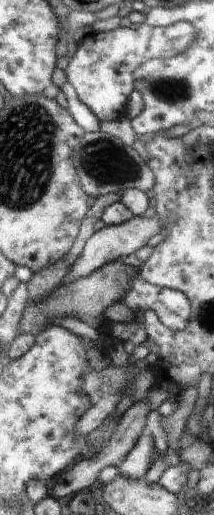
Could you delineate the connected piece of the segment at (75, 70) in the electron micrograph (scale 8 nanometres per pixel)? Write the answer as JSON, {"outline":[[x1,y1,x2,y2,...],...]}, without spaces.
{"outline":[[145,20,140,28,118,27,110,32,91,32,72,58,66,73,82,102,99,116,102,122,125,118,131,94,137,88,137,70,149,60,173,57,183,53,192,43,195,30,188,23,171,27,155,27]]}

